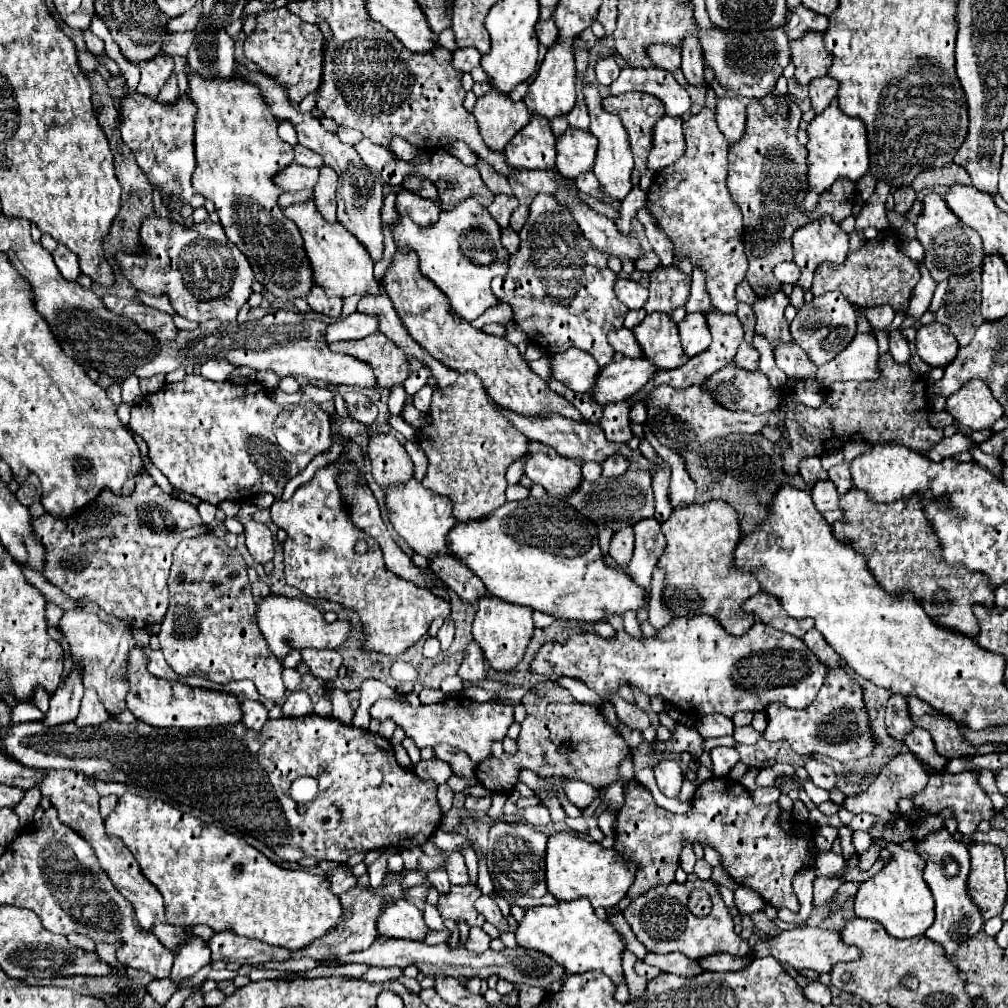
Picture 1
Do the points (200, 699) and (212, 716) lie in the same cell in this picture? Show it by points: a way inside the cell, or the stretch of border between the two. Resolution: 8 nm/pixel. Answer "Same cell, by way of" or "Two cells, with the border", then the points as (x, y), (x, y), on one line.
Same cell, by way of (202, 707)

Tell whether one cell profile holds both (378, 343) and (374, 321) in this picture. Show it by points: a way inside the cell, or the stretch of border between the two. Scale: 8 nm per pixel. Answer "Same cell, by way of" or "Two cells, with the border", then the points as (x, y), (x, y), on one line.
Two cells, with the border (329, 343), (342, 340), (359, 340), (362, 338), (370, 337), (372, 334), (376, 334), (376, 332), (379, 331)

